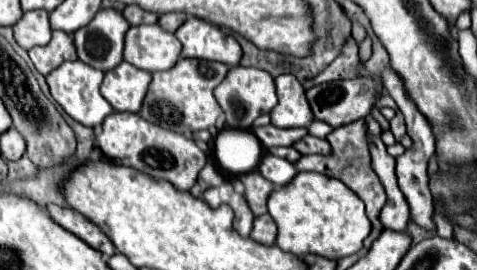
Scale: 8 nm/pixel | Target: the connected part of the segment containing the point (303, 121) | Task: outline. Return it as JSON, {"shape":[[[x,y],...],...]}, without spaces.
{"shape":[[[282,74],[276,78],[278,104],[270,112],[272,124],[278,128],[294,128],[294,126],[310,126],[314,120],[310,112],[310,104],[306,100],[306,92],[302,84],[292,74]]]}

